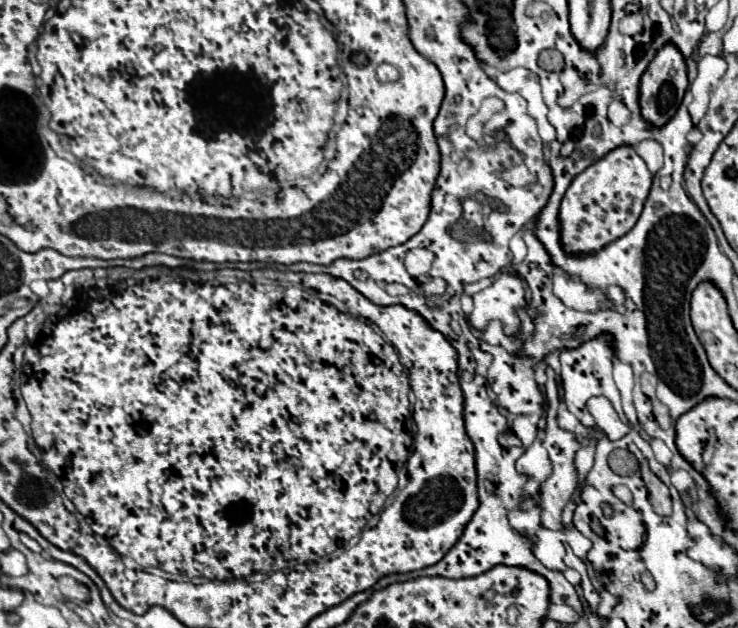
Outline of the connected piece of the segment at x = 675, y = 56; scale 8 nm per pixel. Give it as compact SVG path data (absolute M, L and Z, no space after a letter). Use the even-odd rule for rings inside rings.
M666 43L650 61L640 81L640 107L644 119L648 119L656 127L668 123L668 119L676 113L678 105L682 103L686 89L688 89L688 69L684 55L680 55L680 49L674 43Z

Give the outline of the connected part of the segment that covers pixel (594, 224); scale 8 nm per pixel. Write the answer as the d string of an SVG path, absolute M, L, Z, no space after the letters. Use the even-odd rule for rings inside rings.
M616 147L604 159L592 163L576 175L560 205L564 249L568 253L592 253L628 233L642 213L650 187L652 173L634 147Z

